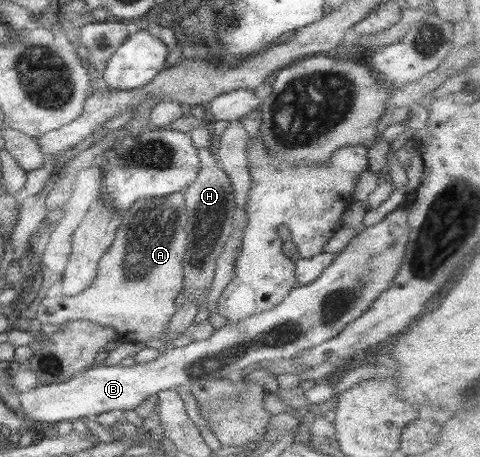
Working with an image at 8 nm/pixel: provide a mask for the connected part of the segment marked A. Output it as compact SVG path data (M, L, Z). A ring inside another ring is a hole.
M183 191L164 197L136 200L122 216L122 224L116 232L116 240L110 250L100 258L98 270L90 286L76 296L46 296L42 299L33 319L37 326L58 324L76 319L86 319L112 326L116 330L116 342L137 342L152 339L163 340L168 324L177 311L181 290L184 289L183 258L187 250L187 218Z

